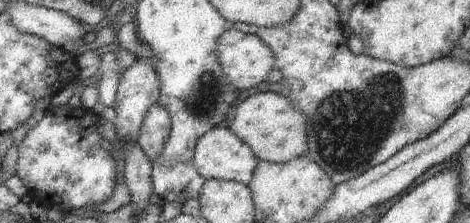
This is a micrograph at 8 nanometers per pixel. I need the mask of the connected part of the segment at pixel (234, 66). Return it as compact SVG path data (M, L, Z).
M227 28L218 43L223 73L237 90L254 88L275 69L277 57L259 36Z

